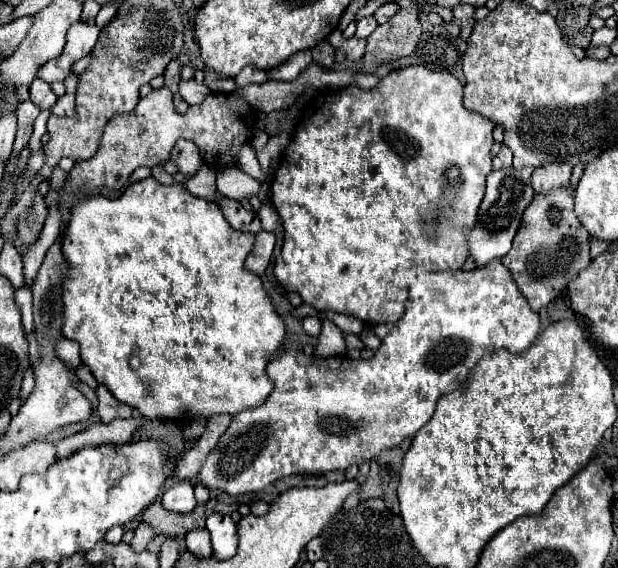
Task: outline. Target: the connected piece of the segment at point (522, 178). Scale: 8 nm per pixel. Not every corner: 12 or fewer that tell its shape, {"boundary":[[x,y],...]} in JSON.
{"boundary":[[532,167],[492,171],[470,257],[482,267],[510,251],[534,199]]}

